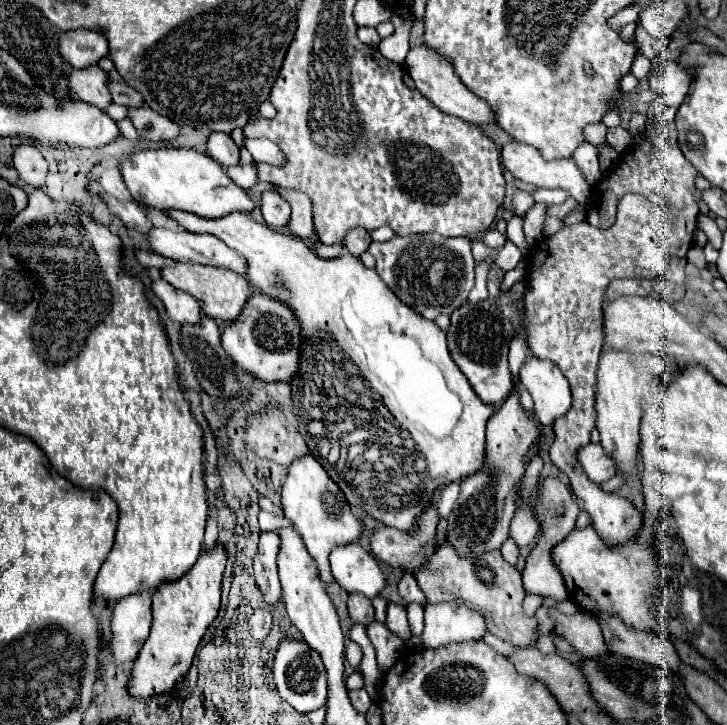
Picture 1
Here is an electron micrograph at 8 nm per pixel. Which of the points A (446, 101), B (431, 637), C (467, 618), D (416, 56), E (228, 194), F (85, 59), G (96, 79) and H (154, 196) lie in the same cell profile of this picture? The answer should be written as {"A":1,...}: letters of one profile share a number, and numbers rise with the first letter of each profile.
{"A":1,"B":2,"C":2,"D":1,"E":3,"F":4,"G":5,"H":3}

